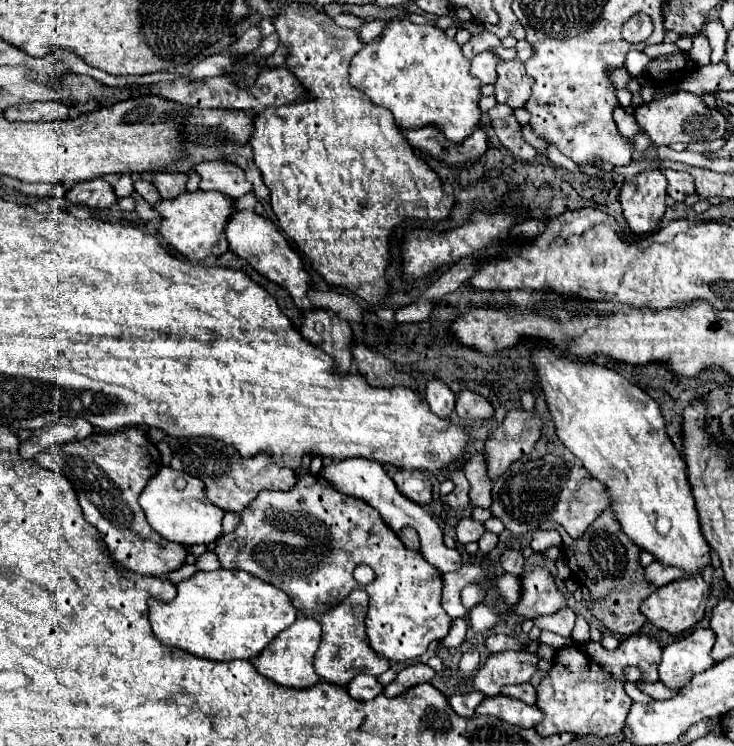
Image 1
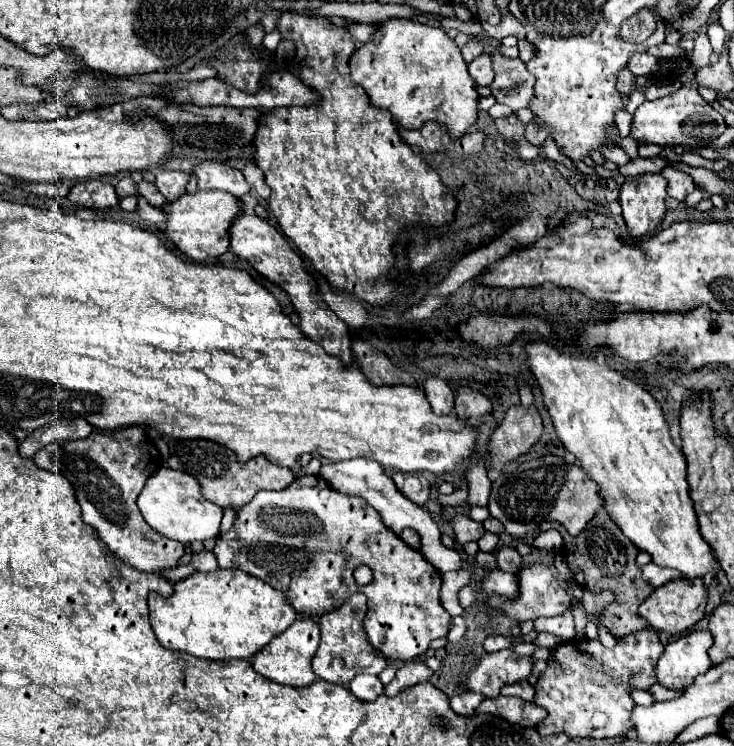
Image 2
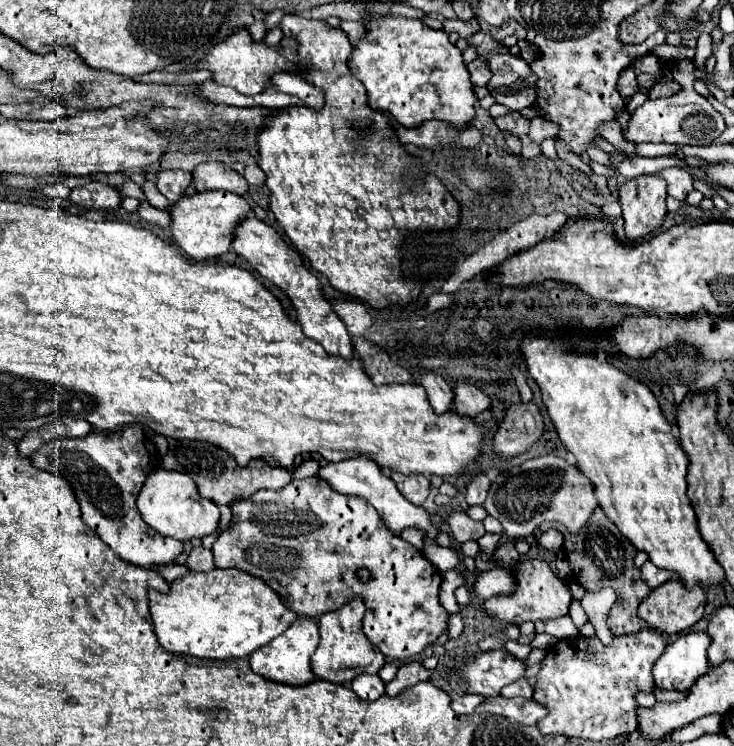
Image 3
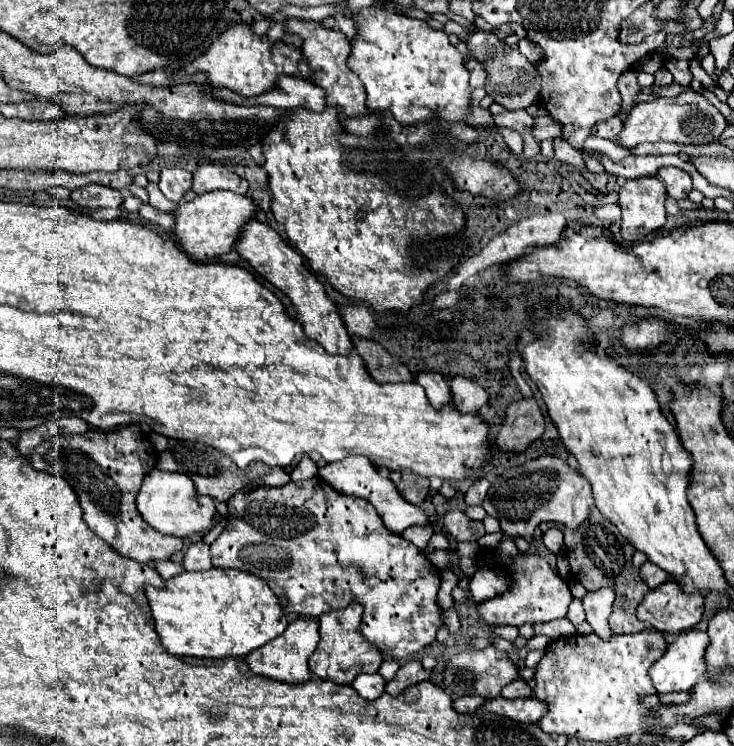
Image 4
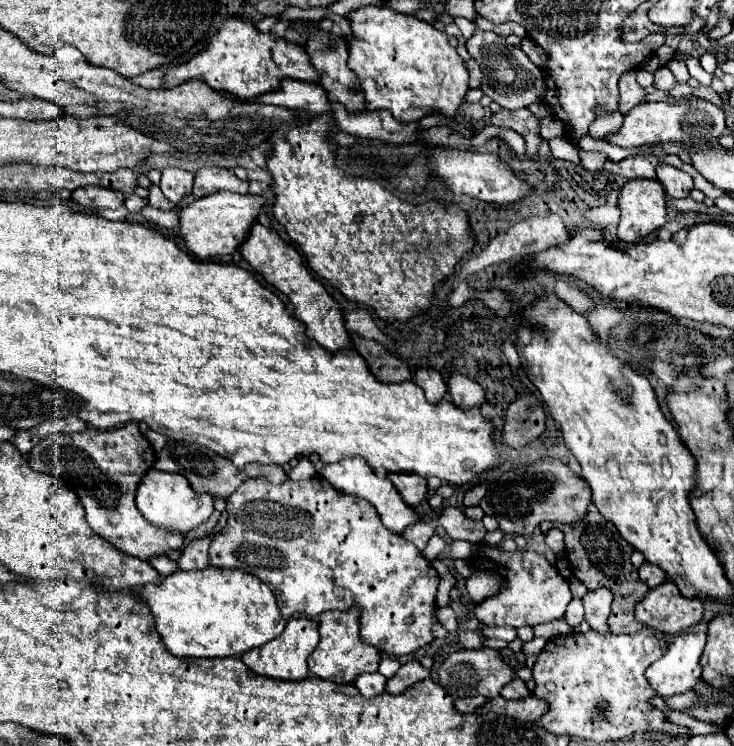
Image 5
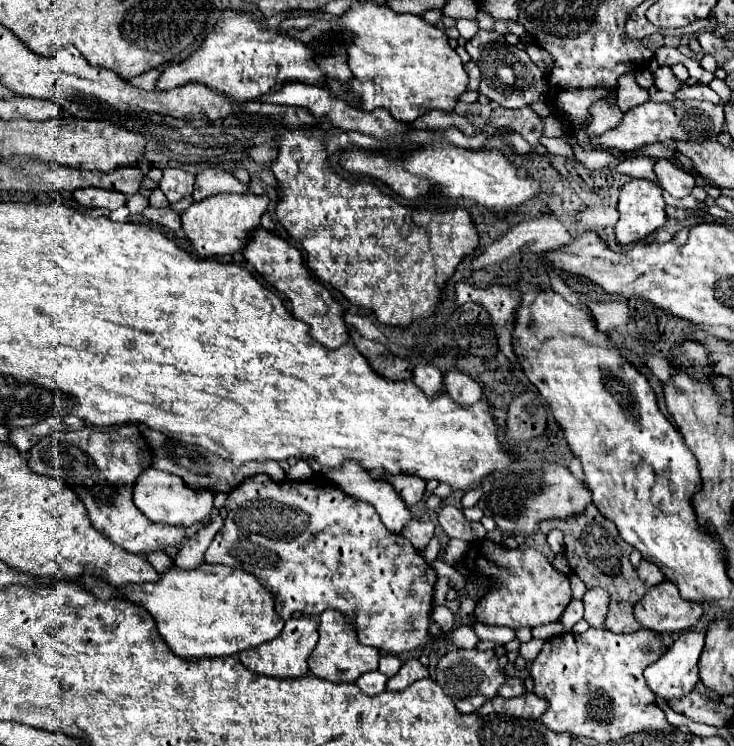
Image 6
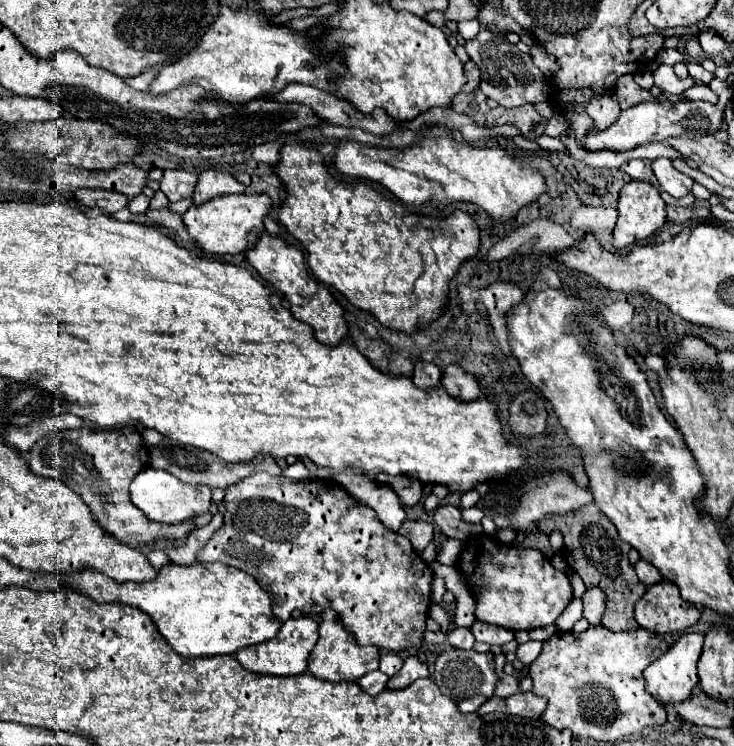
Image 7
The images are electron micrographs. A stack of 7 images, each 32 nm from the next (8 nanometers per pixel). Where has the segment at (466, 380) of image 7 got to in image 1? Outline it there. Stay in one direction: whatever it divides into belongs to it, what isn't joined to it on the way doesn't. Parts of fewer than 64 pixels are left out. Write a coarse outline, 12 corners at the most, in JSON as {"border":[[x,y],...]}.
{"border":[[464,390],[456,402],[462,422],[484,422],[494,408],[480,394]]}

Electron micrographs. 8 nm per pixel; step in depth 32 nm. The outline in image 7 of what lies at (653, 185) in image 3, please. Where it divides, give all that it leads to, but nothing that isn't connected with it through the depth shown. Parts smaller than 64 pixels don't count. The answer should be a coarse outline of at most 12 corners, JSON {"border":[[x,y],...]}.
{"border":[[624,184],[614,246],[648,238],[666,222],[660,190]]}

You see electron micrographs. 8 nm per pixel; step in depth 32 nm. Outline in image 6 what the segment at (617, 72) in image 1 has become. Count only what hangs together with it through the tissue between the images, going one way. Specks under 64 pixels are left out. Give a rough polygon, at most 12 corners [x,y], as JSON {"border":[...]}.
{"border":[[634,72],[618,78],[618,108],[626,112],[648,100]]}

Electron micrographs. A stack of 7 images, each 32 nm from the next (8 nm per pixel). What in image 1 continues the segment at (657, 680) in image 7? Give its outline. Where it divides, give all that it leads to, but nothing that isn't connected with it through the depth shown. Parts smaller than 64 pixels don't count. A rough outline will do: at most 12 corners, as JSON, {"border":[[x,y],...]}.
{"border":[[696,628],[668,644],[660,680],[678,690],[694,674],[716,664],[716,634]]}

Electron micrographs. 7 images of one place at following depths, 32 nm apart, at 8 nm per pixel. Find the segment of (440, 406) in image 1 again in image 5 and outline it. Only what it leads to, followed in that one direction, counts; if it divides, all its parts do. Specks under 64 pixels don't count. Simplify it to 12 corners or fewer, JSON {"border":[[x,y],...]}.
{"border":[[418,370],[414,382],[424,388],[432,404],[448,396],[448,386],[440,372]]}

